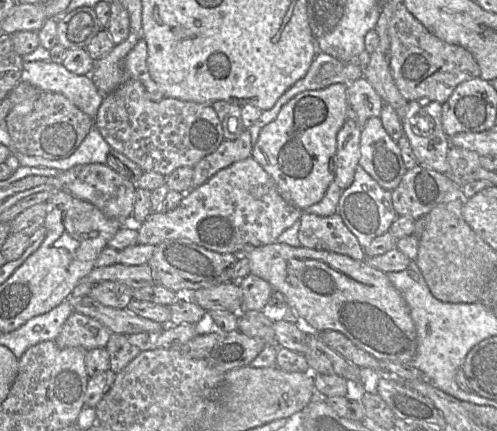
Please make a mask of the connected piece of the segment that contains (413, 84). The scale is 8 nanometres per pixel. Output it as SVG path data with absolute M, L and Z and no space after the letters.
M402 4L389 23L389 68L397 88L409 101L445 103L460 83L478 78L480 69L472 54L465 48L448 44L430 33Z

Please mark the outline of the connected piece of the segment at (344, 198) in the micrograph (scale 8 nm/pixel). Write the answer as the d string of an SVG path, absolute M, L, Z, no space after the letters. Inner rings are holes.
M360 165L356 167L354 180L348 188L342 190L335 181L332 181L323 198L305 211L319 216L338 213L364 251L375 237L390 230L398 216L393 206L391 191L382 188Z

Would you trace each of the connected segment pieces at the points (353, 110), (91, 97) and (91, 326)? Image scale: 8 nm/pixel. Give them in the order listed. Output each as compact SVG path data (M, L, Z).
M364 76L347 86L346 96L349 112L359 126L372 117L380 117L384 101Z
M33 61L23 63L21 81L64 95L95 123L104 96L98 92L90 75L74 74L54 62Z
M73 312L55 342L60 348L81 347L86 351L106 348L112 332L98 320Z

